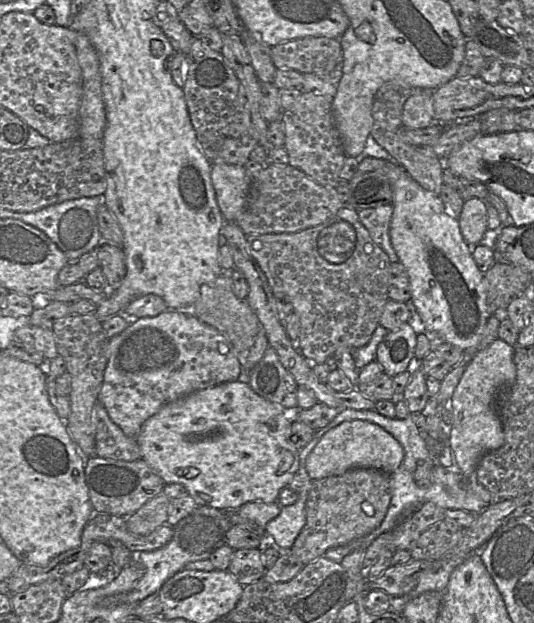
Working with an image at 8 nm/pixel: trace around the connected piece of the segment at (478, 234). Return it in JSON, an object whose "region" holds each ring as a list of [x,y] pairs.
{"region":[[[479,198],[466,200],[458,220],[465,242],[470,246],[480,244],[488,230],[487,202]]]}

